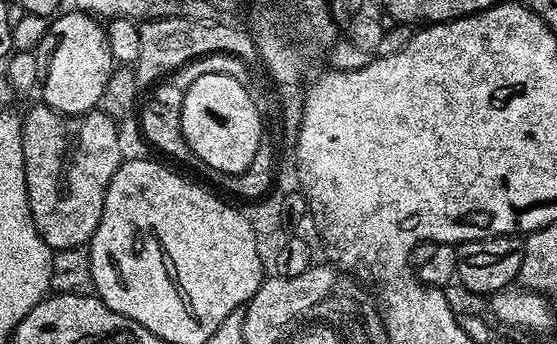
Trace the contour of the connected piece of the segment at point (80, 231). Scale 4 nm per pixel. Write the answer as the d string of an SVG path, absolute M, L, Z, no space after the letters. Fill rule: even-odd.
M37 104L37 106L30 107L28 111L23 111L20 127L22 128L22 152L24 153L24 171L26 172L26 188L28 189L28 199L30 200L30 212L34 216L34 224L38 228L42 240L54 252L65 250L66 248L74 248L75 246L84 248L92 241L94 232L98 228L98 220L102 220L106 188L122 161L122 155L120 155L120 134L116 131L116 126L118 126L117 119L111 118L100 108L89 110L87 114L63 114L49 106Z

